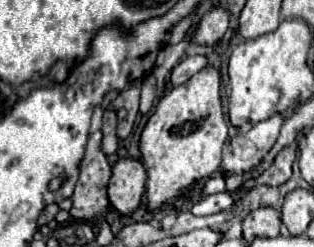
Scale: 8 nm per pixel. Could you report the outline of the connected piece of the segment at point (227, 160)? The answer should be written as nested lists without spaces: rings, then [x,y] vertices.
[[[277,114],[269,120],[255,124],[247,134],[237,134],[235,138],[231,138],[223,150],[221,172],[225,176],[235,176],[235,174],[245,174],[251,168],[259,166],[261,160],[273,148],[281,126],[283,126],[283,116]]]

